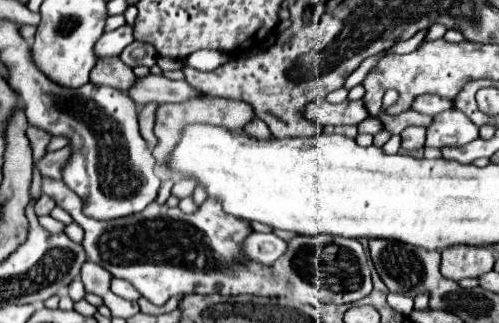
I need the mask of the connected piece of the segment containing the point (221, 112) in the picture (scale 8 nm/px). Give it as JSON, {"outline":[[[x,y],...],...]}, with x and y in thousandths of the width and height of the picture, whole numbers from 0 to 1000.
{"outline":[[[399,294],[391,307],[379,307],[375,319],[319,325],[315,368],[311,368],[311,424],[319,430],[319,443],[307,461],[307,486],[319,511],[327,511],[331,492],[339,492],[339,474],[347,467],[351,437],[359,437],[359,399],[371,381],[419,381],[419,387],[443,387],[455,399],[483,399],[507,362],[511,362],[511,350],[507,350],[507,331],[499,319],[471,313],[471,307],[447,307],[447,300],[423,300],[423,294]]]}

